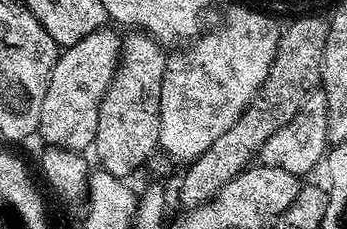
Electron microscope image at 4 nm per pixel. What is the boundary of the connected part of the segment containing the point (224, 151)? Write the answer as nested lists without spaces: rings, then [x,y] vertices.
[[[300,16],[289,28],[280,33],[276,60],[270,66],[270,74],[266,74],[266,82],[258,95],[250,101],[248,108],[222,134],[222,138],[214,141],[210,150],[203,152],[198,159],[191,161],[180,180],[180,200],[185,209],[196,208],[204,204],[226,182],[230,182],[259,157],[262,146],[274,134],[274,130],[282,130],[286,122],[290,122],[302,110],[302,102],[312,92],[321,87],[320,75],[322,62],[326,54],[326,38],[328,37],[328,20],[320,16]]]

